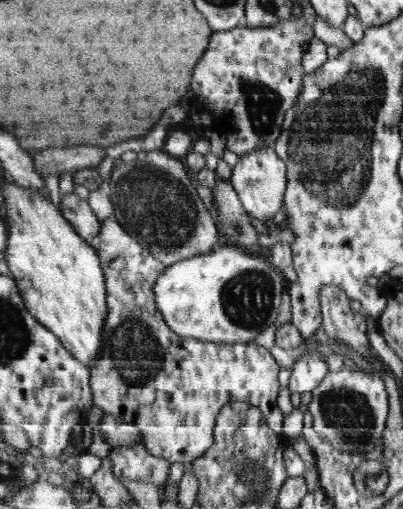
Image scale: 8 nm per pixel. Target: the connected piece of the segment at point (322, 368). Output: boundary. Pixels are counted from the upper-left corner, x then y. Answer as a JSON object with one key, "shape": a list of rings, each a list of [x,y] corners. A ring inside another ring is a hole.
{"shape":[[[304,348],[303,357],[292,365],[291,370],[290,389],[298,393],[314,391],[330,374],[327,362],[319,354],[309,353],[308,348]]]}

